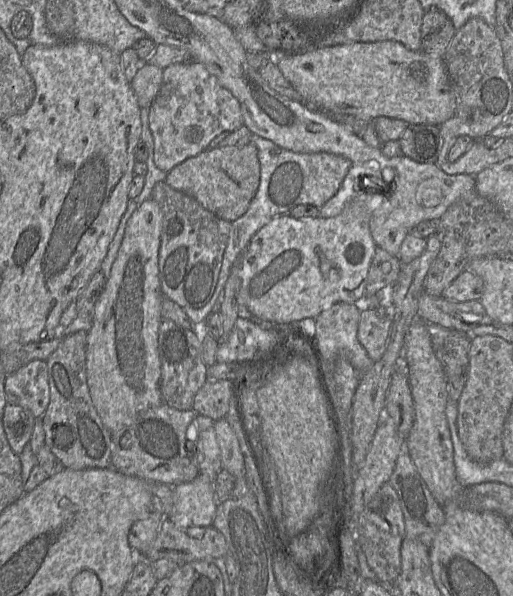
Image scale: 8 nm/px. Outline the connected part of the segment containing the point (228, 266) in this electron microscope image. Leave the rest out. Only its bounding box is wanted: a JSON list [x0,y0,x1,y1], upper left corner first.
[183,134,351,326]

